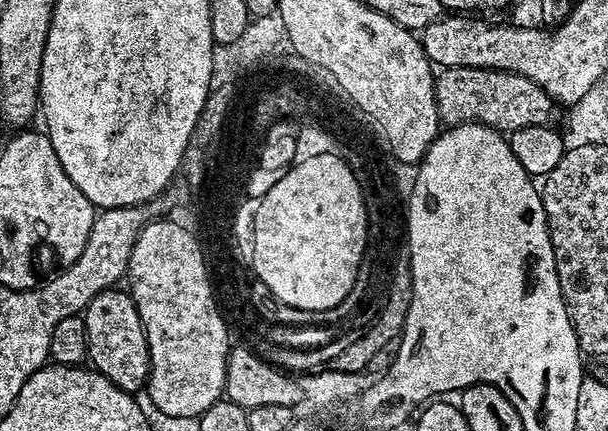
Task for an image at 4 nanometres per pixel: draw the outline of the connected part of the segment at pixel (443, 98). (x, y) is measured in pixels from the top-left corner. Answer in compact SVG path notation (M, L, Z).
M448 66L435 76L435 99L439 121L450 128L476 122L500 132L546 126L552 121L553 99L533 80L508 70Z

